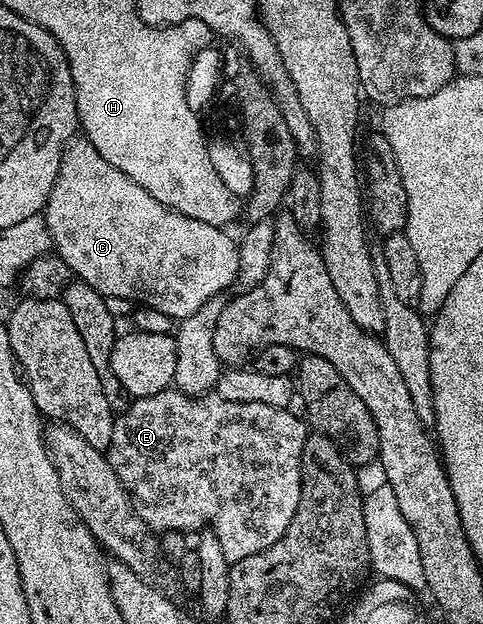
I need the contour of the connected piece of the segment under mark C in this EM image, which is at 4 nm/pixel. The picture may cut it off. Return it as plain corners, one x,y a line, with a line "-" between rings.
74,139
66,144
59,163
59,175
55,179
55,187
51,187
51,195
45,204
43,216
46,227
49,228
52,248
55,250
56,256
65,260
65,265
69,268
70,274
74,278
86,281
91,287
95,287
95,291
99,291
102,297
112,299
114,302
116,302
115,300
137,301
133,303
138,306
146,305
155,311
163,311
163,315
180,319
195,315
199,311
199,307
203,307
203,303
220,298
222,296
220,293
224,289
231,288
237,281
239,245
235,237
233,241
229,231
226,231
220,225
208,225
197,219
191,219
182,213
177,213
173,209
168,209
166,205
159,203
154,197
147,195
147,191
143,191
143,187
139,187
139,183
127,179
127,175
123,175
123,171
119,171
119,167
107,163
107,159
103,159
103,155
99,155
99,151
95,151
95,147
90,141

